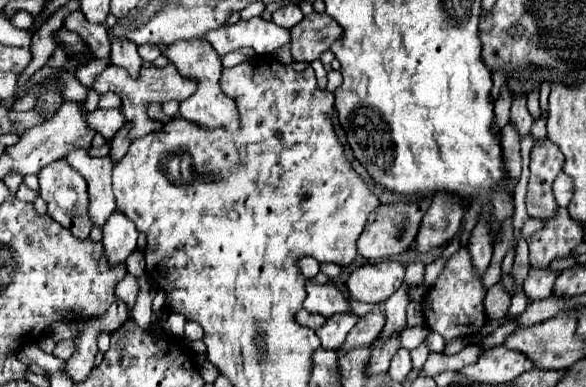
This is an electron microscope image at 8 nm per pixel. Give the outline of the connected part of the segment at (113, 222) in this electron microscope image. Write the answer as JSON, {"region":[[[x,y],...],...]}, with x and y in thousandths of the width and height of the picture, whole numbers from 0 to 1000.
{"region":[[[196,540],[183,581],[176,581],[176,633],[189,685],[213,674],[234,643],[234,587],[217,571],[203,540]]]}

